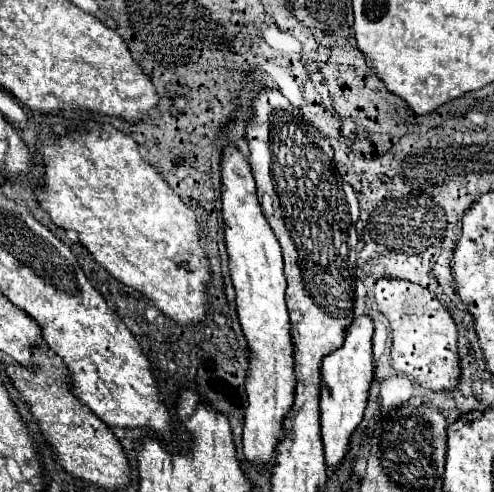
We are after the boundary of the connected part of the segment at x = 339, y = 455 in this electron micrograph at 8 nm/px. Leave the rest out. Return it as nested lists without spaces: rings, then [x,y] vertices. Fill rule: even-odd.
[[[368,316],[356,318],[348,330],[342,348],[334,350],[322,362],[322,392],[320,392],[320,412],[322,412],[322,440],[326,452],[326,466],[336,470],[346,454],[350,452],[350,438],[358,424],[368,400],[368,388],[372,382],[372,334],[374,324]]]

